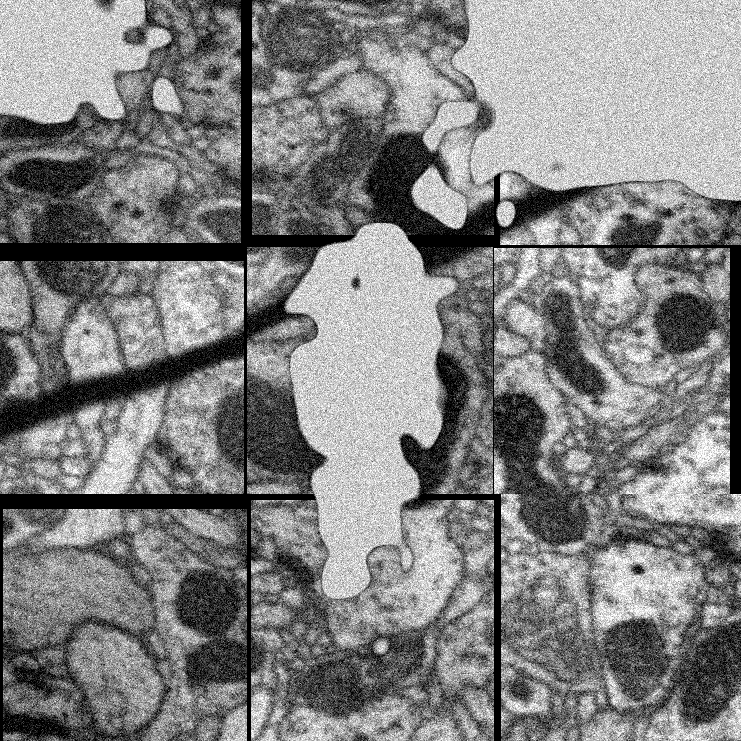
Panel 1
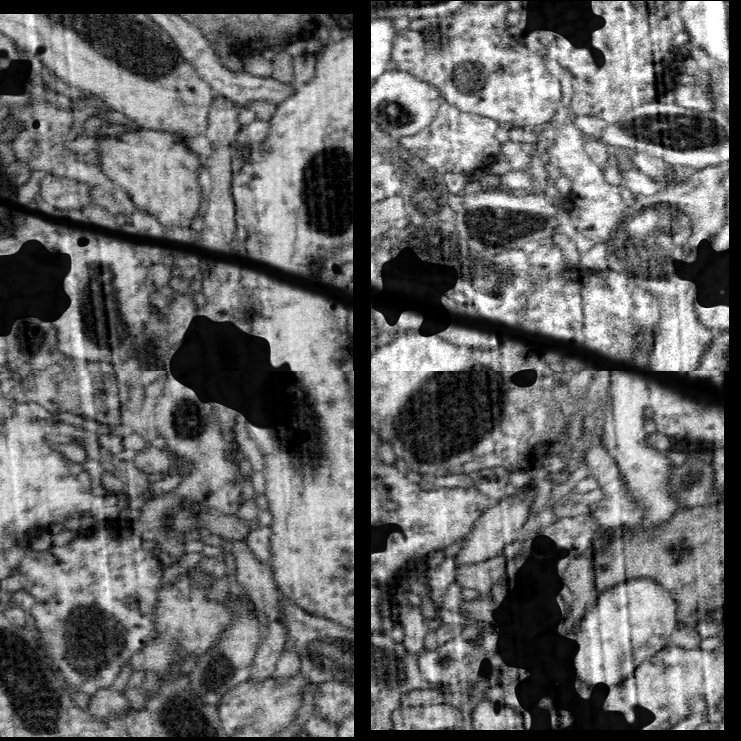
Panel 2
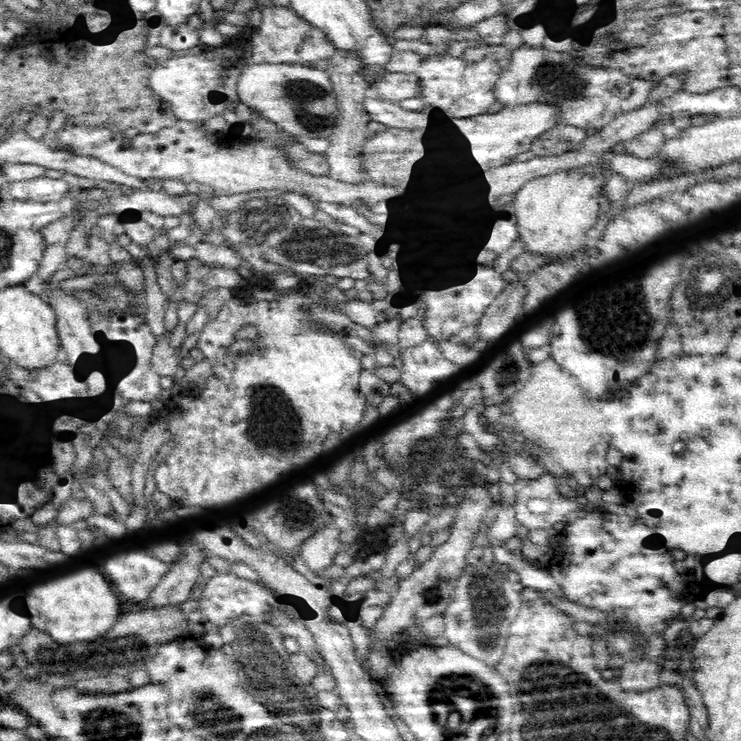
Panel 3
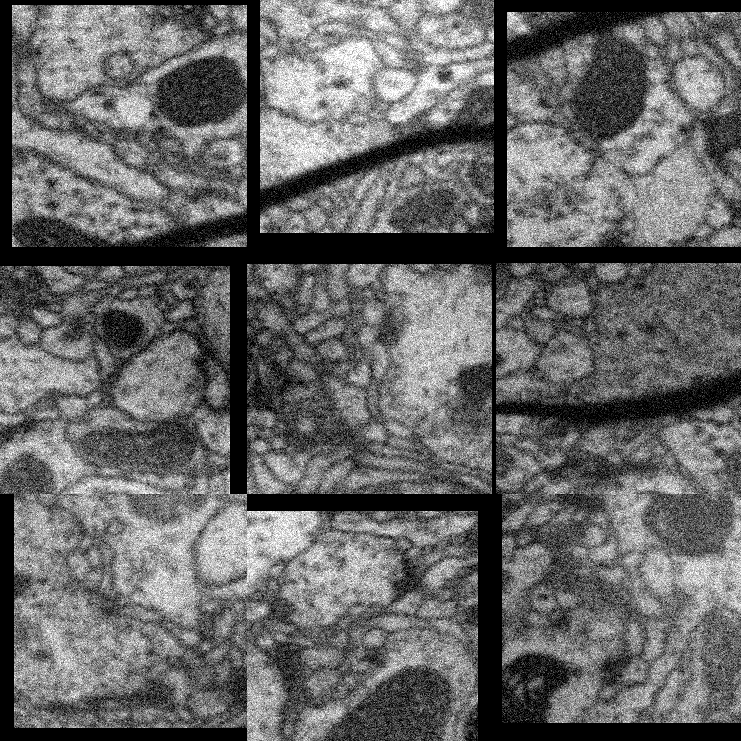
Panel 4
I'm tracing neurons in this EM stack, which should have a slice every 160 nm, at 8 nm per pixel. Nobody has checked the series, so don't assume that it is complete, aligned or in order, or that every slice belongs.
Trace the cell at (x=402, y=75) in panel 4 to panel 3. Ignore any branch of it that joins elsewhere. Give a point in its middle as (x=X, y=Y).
(x=404, y=90)

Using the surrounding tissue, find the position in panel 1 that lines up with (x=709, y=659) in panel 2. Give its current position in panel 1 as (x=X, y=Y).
(x=15, y=681)

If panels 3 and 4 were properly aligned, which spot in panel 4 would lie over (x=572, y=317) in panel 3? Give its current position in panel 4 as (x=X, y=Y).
(x=654, y=83)

